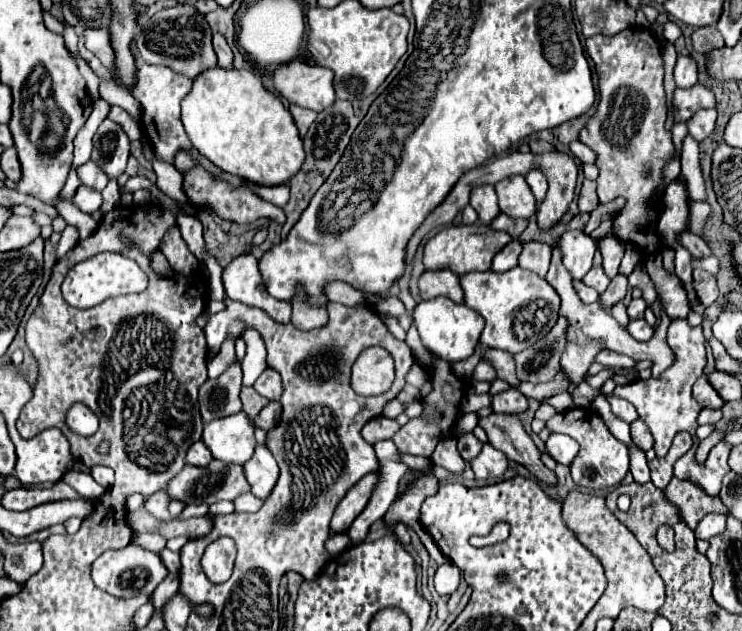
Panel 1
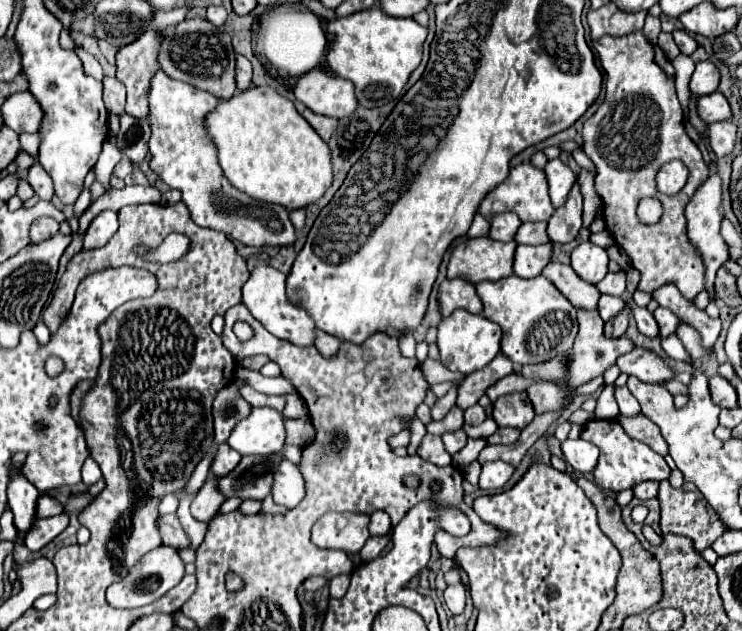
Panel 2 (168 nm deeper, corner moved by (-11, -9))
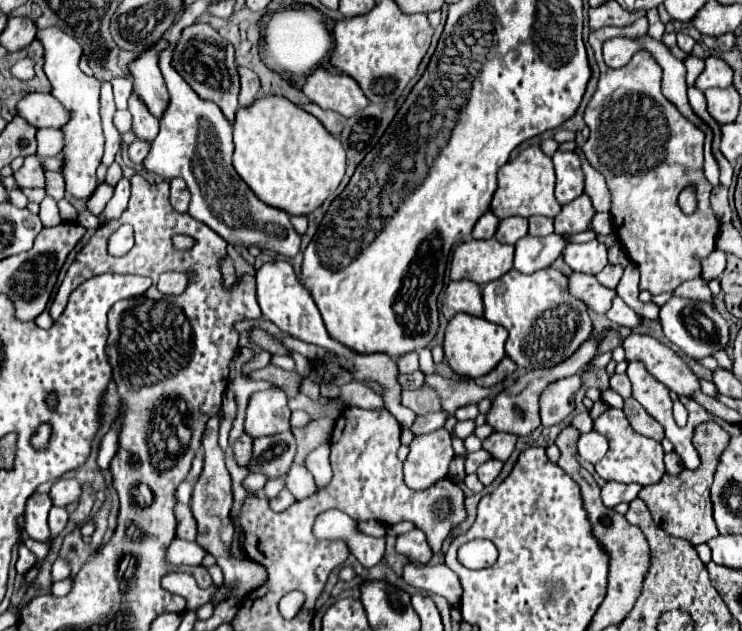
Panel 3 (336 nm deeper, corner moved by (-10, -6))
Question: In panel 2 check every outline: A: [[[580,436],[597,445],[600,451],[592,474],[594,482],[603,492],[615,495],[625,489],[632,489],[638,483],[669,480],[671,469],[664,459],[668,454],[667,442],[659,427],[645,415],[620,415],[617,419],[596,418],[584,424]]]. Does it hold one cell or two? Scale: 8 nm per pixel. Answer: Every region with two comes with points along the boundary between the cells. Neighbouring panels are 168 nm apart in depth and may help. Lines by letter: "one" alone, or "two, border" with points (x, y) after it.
A: two, border (618, 419), (620, 426), (629, 435), (645, 442), (663, 456)

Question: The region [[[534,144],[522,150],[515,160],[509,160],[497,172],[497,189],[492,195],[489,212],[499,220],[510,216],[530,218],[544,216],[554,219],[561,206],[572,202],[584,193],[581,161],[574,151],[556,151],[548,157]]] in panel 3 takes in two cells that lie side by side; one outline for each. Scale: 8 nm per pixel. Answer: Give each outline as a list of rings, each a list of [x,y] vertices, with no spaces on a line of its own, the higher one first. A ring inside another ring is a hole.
[[[534,144],[522,150],[515,160],[509,160],[497,172],[497,189],[492,195],[489,212],[499,220],[510,216],[530,218],[544,216],[554,219],[561,205],[555,197],[555,171],[552,159],[545,155],[541,146]]]
[[[556,151],[551,156],[555,171],[555,197],[561,206],[584,193],[581,161],[574,151]]]

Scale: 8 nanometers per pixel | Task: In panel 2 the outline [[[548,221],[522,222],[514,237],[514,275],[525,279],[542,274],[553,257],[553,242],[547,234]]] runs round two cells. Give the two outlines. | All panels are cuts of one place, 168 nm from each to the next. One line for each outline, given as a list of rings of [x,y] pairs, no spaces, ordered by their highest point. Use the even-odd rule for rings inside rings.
[[[548,221],[522,222],[514,237],[516,244],[539,245],[550,242],[547,234]]]
[[[553,242],[539,245],[516,244],[514,253],[514,275],[525,279],[542,274],[553,257]]]

